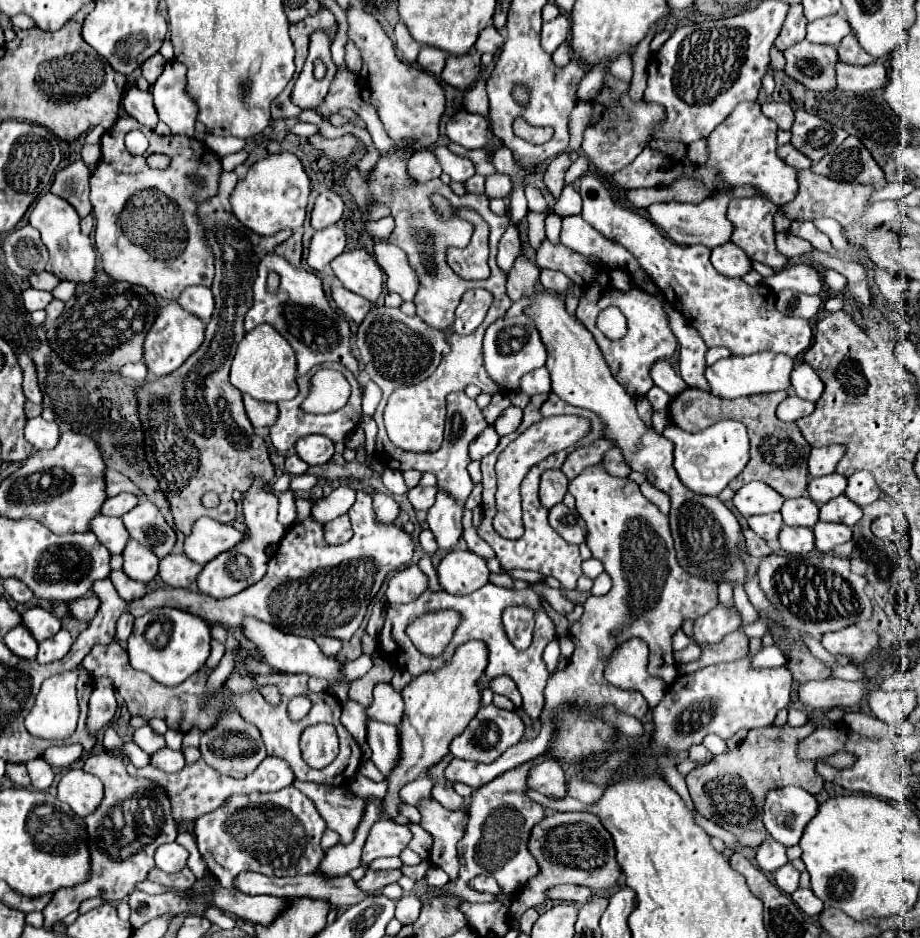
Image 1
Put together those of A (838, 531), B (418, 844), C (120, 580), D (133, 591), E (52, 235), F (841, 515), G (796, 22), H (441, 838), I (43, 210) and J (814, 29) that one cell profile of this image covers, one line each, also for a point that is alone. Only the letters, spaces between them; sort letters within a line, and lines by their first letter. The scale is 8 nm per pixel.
A
B
C D
E I
F
G
H
J

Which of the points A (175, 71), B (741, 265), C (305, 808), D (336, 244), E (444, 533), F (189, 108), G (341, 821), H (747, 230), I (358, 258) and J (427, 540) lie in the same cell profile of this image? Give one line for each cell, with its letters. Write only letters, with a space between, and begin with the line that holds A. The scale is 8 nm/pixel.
A F
B
C
D
E
G
H
I
J

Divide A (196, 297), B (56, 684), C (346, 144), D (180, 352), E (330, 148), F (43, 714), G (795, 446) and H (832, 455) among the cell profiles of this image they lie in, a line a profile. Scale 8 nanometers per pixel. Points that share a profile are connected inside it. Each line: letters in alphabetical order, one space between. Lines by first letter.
A
B F
C E
D
G
H

